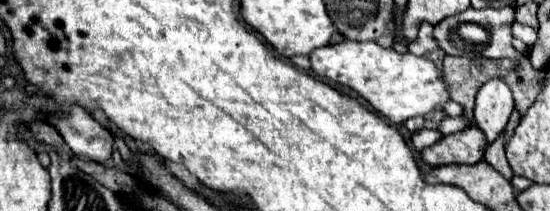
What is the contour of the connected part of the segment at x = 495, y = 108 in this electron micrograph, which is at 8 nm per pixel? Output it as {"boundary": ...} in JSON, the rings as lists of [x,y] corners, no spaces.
{"boundary":[[[490,80],[480,88],[474,106],[474,124],[484,132],[488,144],[500,136],[512,110],[512,92],[502,80]]]}

